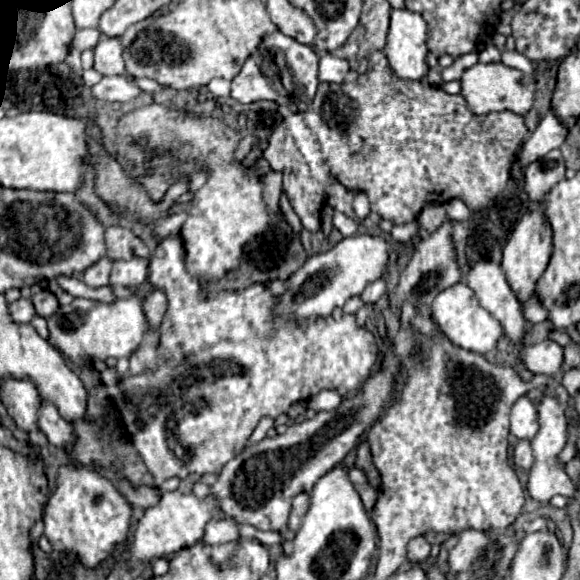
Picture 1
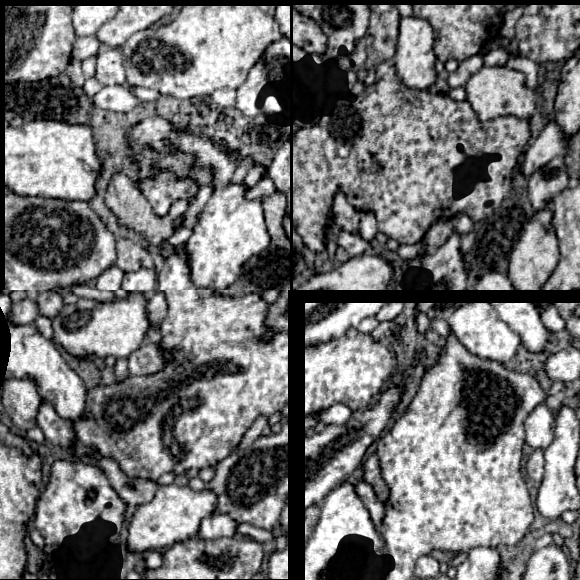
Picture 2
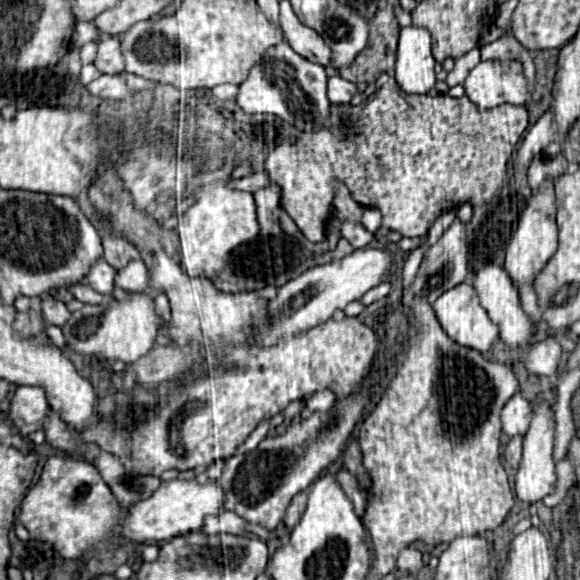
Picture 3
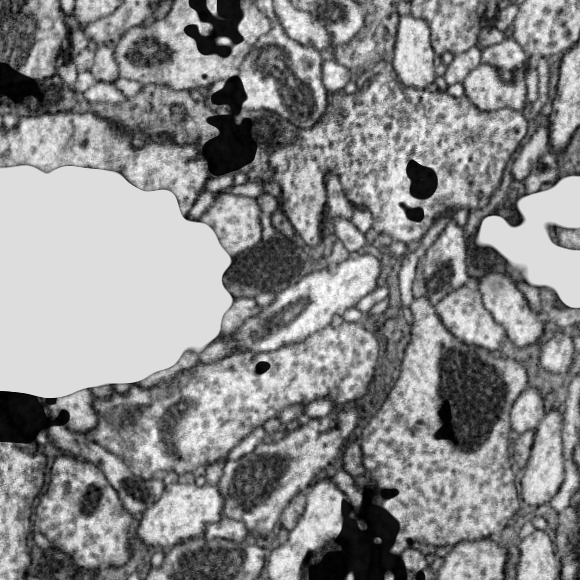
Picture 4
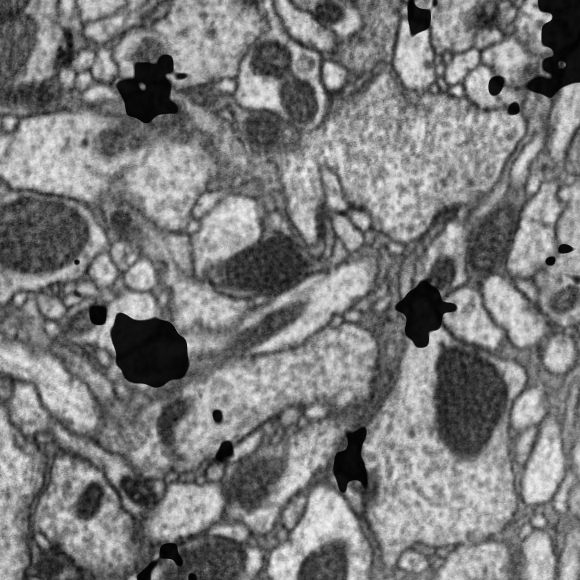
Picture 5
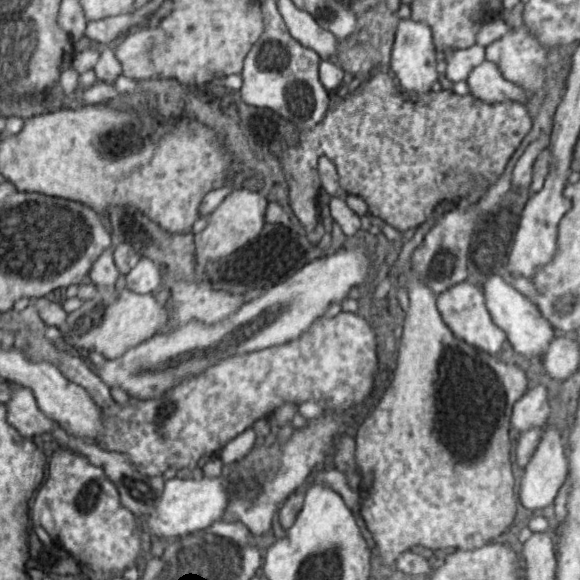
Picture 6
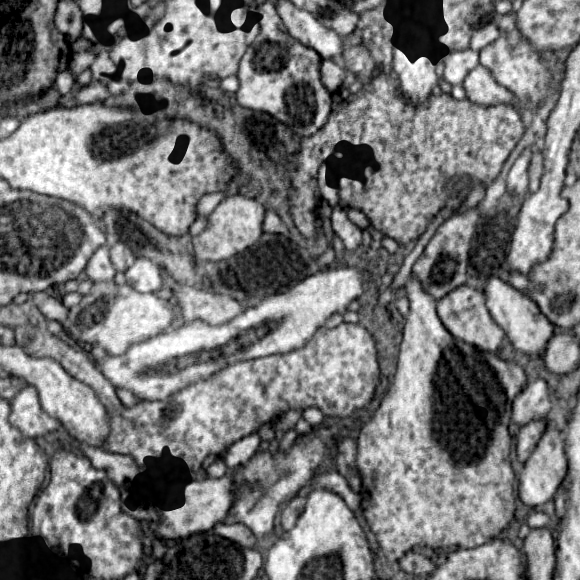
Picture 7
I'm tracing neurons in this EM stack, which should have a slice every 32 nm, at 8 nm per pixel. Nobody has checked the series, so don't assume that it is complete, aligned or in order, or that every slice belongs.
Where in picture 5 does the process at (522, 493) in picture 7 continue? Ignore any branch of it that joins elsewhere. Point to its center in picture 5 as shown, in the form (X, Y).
(545, 469)

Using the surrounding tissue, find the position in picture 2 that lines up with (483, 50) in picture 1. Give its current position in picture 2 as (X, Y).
(488, 53)

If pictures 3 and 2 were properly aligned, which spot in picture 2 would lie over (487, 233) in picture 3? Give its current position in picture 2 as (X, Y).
(488, 245)

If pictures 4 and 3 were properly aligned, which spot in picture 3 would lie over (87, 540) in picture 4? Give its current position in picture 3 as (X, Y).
(70, 532)

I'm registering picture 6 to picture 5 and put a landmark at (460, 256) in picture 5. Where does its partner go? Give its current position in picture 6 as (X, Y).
(460, 251)

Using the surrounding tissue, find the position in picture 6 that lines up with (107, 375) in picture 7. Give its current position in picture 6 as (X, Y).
(103, 378)

